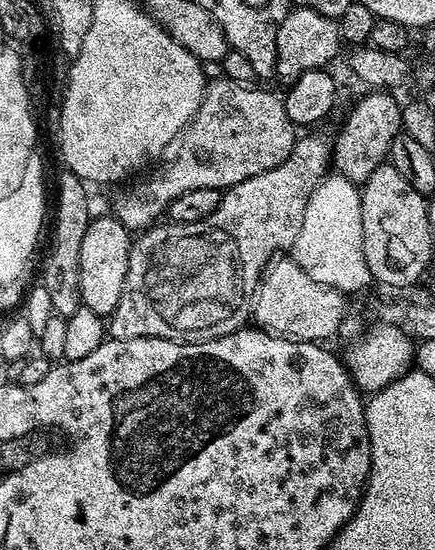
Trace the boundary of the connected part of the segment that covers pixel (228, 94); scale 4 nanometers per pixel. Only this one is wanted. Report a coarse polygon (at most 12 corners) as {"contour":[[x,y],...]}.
{"contour":[[209,79],[184,131],[119,189],[147,230],[189,190],[274,170],[298,128],[267,87]]}

